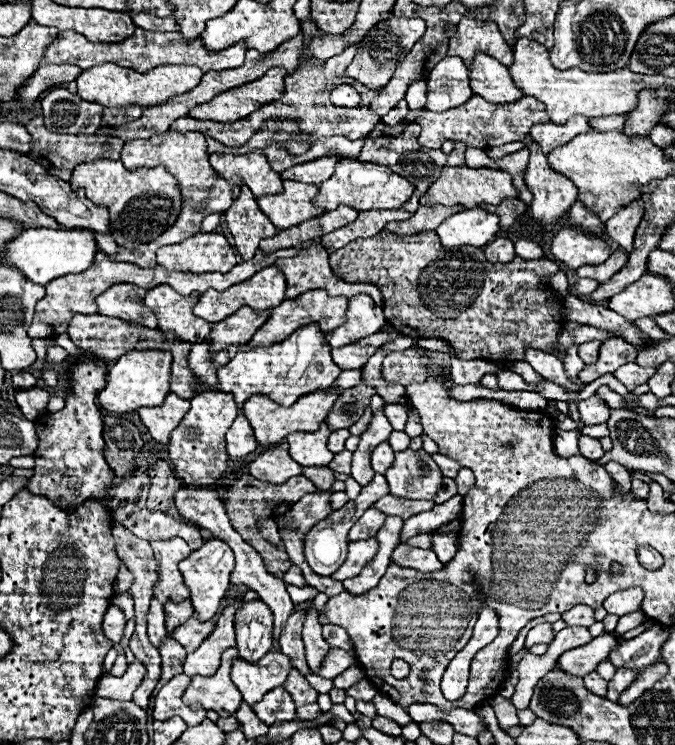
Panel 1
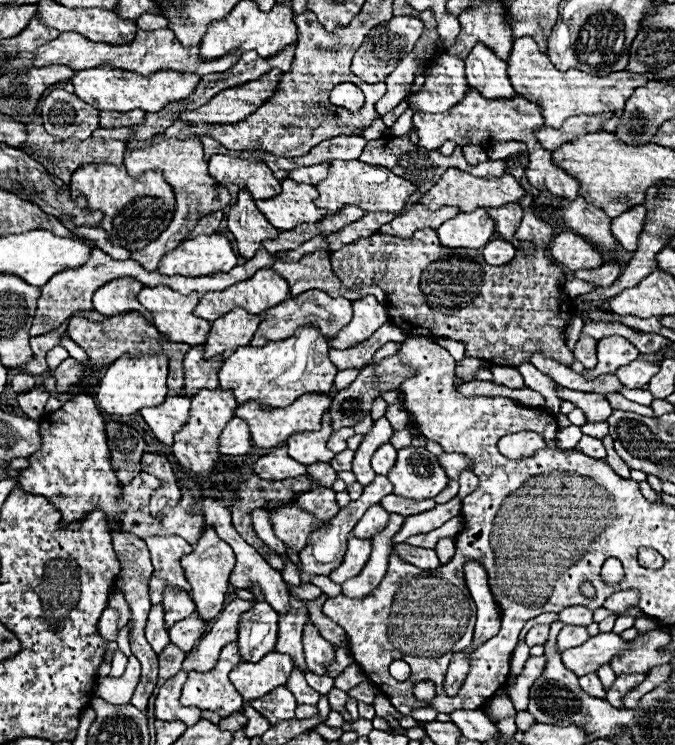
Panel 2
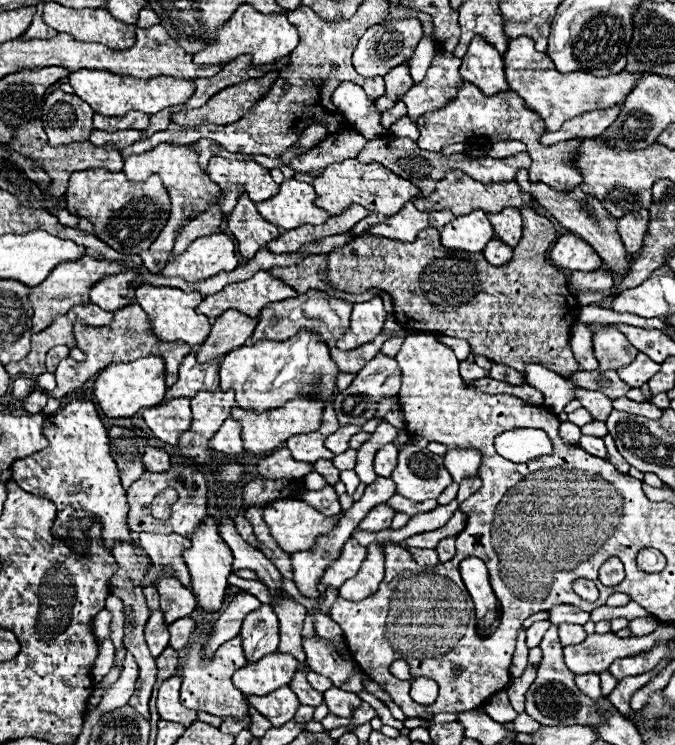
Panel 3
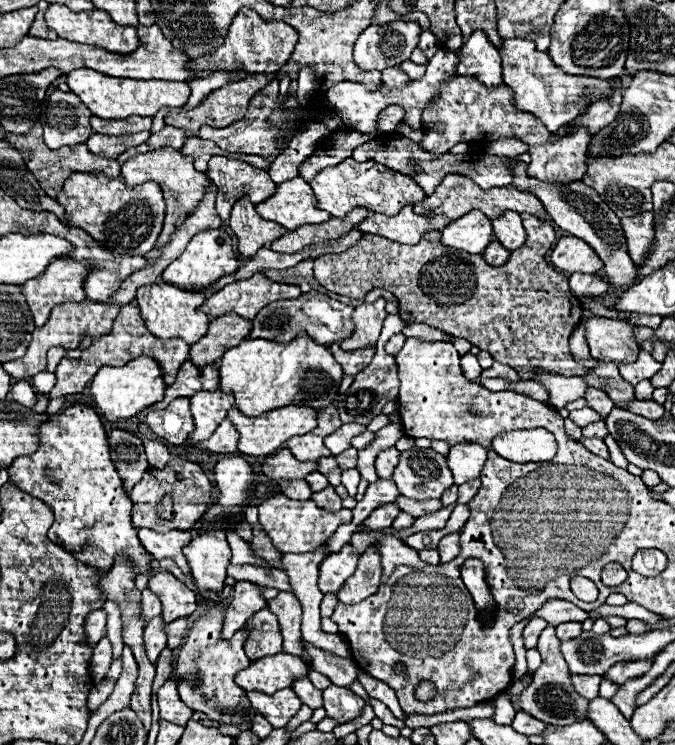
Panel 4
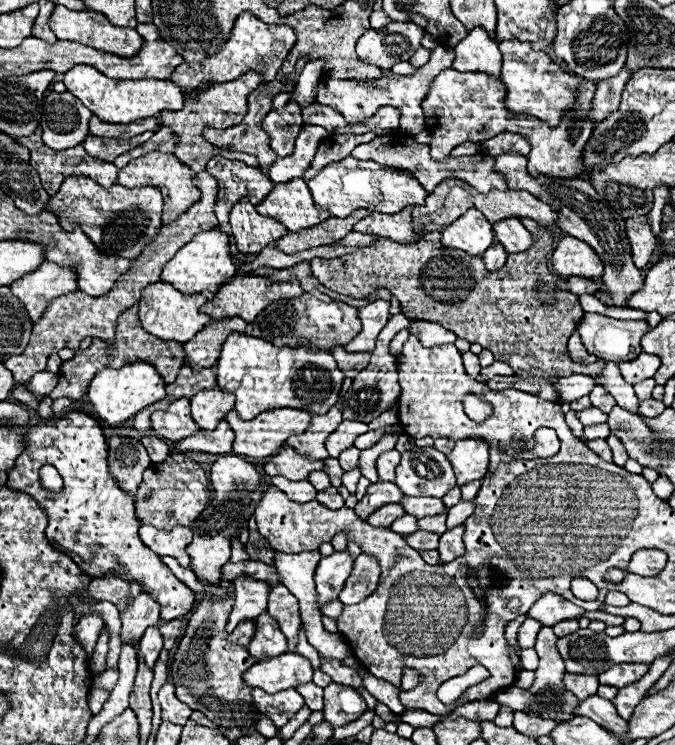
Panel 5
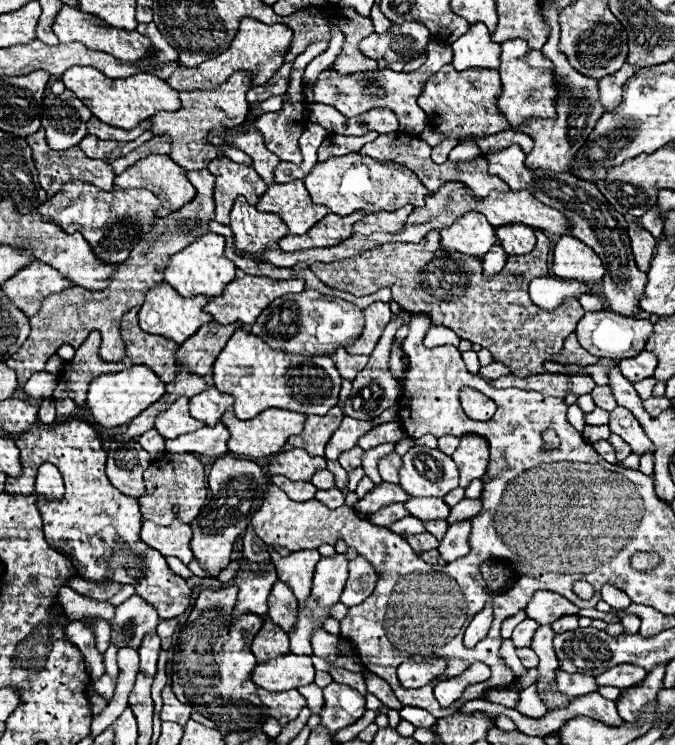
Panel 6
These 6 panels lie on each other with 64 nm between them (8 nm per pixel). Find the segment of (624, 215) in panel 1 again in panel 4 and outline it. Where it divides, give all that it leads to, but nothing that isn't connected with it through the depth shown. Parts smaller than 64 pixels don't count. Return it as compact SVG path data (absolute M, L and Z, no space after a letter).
M644 212L644 214L636 214L632 218L622 218L622 228L624 228L624 236L628 242L628 252L630 258L634 260L636 266L640 266L652 246L654 240L654 220L652 220L652 212Z

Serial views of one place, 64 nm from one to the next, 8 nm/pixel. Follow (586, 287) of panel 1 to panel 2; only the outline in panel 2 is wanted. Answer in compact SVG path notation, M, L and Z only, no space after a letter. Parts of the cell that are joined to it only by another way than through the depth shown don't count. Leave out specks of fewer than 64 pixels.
M572 280L572 282L566 282L564 284L564 292L568 294L568 296L580 296L580 294L588 294L592 290L592 286L588 286L588 282L576 282L576 280Z

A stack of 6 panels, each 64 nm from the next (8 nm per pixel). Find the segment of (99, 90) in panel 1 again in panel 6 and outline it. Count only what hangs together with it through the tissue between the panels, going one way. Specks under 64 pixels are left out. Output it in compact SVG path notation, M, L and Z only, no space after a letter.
M72 66L62 74L66 90L72 90L104 124L132 130L140 122L148 120L156 112L174 112L180 108L178 92L168 86L166 80L160 80L152 74L134 74L128 78L106 78L100 70L90 66Z

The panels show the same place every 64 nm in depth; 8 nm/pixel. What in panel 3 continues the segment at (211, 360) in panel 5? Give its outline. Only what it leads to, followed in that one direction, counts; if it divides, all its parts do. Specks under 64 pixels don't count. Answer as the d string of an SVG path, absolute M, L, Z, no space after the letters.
M236 310L224 312L214 320L210 336L200 346L196 346L196 360L204 364L224 356L236 346L242 346L252 336L254 326L256 318L244 318L244 314L236 314Z

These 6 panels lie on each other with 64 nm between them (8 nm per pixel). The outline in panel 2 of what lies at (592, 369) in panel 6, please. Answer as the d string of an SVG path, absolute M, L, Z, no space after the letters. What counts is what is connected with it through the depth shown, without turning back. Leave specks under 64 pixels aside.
M524 206L524 218L520 224L522 240L532 242L536 248L534 254L516 252L514 260L502 266L490 266L484 262L480 250L446 250L440 244L436 230L424 228L414 234L410 240L372 234L368 238L360 238L352 244L330 254L332 270L340 278L342 286L380 286L388 296L388 314L394 326L400 326L404 334L410 336L436 336L460 340L466 344L466 356L474 356L486 362L498 362L502 366L510 366L508 352L514 352L514 366L530 362L532 354L544 354L564 366L574 362L570 348L566 346L566 326L576 316L576 304L562 288L562 270L546 258L546 248L552 242L552 226L538 218L530 206Z

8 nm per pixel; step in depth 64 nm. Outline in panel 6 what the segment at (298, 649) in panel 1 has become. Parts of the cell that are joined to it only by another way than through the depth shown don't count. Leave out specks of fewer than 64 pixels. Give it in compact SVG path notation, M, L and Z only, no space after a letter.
M276 582L270 598L268 598L268 618L272 622L276 622L278 626L284 626L286 632L290 632L292 622L296 622L296 610L298 610L298 600L294 596L294 592L290 590L290 586L286 582Z

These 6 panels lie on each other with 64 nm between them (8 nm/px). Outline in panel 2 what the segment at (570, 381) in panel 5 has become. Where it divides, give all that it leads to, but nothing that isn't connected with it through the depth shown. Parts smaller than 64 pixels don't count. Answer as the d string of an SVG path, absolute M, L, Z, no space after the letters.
M520 364L518 366L518 372L524 376L524 382L528 388L540 392L544 398L546 398L546 410L554 416L560 414L560 404L564 402L560 396L558 396L558 384L552 382L550 376L546 376L544 372L540 372L536 366L532 364Z

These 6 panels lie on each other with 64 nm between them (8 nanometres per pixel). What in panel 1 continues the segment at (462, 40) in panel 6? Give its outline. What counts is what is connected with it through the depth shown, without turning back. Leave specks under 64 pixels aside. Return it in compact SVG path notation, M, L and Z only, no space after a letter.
M478 52L474 56L468 76L472 92L484 96L488 102L516 102L516 98L522 98L520 90L512 86L508 68L488 54Z

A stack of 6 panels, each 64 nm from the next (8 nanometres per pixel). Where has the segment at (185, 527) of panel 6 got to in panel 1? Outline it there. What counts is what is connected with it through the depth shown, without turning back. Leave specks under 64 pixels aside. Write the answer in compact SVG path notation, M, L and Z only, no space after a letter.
M182 538L170 540L152 540L150 546L154 548L154 558L158 566L158 582L154 584L154 600L158 602L180 602L188 598L190 590L184 586L182 574L178 570L178 562L188 558L192 548Z

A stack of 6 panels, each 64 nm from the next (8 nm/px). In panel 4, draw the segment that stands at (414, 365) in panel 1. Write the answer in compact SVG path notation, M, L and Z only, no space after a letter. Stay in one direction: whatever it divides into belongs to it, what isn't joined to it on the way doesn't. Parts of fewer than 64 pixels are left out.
M388 314L388 318L384 320L384 328L382 328L382 334L376 342L376 354L372 358L372 362L360 372L354 376L354 382L352 386L344 392L344 394L338 394L336 396L336 402L334 406L340 410L340 418L342 422L360 422L360 424L368 424L372 418L376 418L376 414L382 412L384 404L392 402L398 398L398 372L396 372L396 360L394 356L386 354L384 346L388 342L388 338L392 338L394 334L402 332L404 328L404 320L400 320L398 314Z

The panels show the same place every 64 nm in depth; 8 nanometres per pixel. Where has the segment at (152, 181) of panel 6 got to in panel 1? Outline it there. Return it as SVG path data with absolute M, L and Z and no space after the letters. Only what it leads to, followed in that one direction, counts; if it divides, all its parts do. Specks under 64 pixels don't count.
M164 132L160 136L152 136L148 140L130 140L122 148L122 162L128 170L138 170L138 168L154 168L154 166L164 166L178 182L178 188L182 192L182 210L178 220L170 230L160 234L154 242L142 244L136 250L120 248L118 256L114 256L118 262L134 262L142 268L154 268L156 266L156 252L162 246L178 244L186 240L188 236L194 236L200 230L200 222L214 212L226 212L232 206L232 190L224 178L216 178L216 172L212 166L208 166L208 154L206 154L206 138L200 132L188 132L188 134L178 134L178 132Z

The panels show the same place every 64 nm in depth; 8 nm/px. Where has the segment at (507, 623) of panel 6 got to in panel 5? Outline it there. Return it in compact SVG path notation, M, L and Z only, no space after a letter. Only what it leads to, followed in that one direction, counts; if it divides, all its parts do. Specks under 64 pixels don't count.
M527 615L517 616L515 620L508 622L508 626L506 626L506 630L504 630L504 634L506 634L506 640L508 640L508 644L514 646L514 649L519 656L521 648L518 646L517 631L524 620L526 620L526 618L528 618Z

